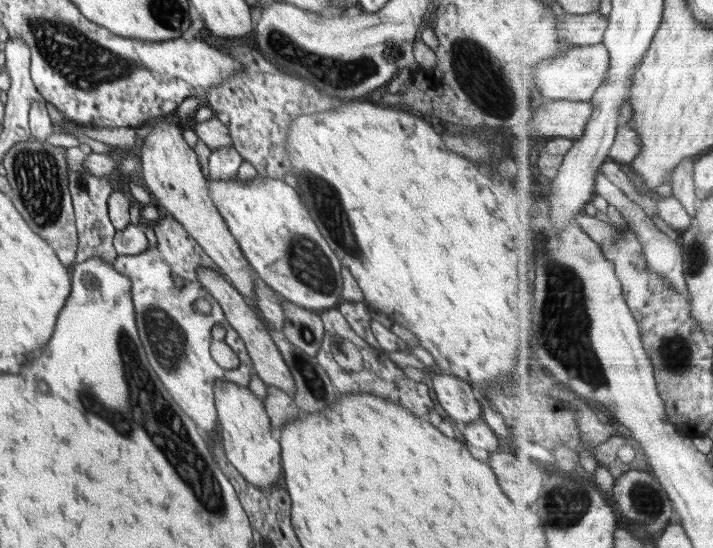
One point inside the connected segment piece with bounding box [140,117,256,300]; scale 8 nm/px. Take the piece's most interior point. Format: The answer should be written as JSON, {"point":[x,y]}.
{"point":[171,169]}

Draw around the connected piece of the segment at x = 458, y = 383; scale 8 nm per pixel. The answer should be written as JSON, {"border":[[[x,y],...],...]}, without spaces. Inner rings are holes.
{"border":[[[434,372],[432,388],[438,402],[458,424],[483,419],[482,407],[472,393],[472,384],[454,375]]]}

